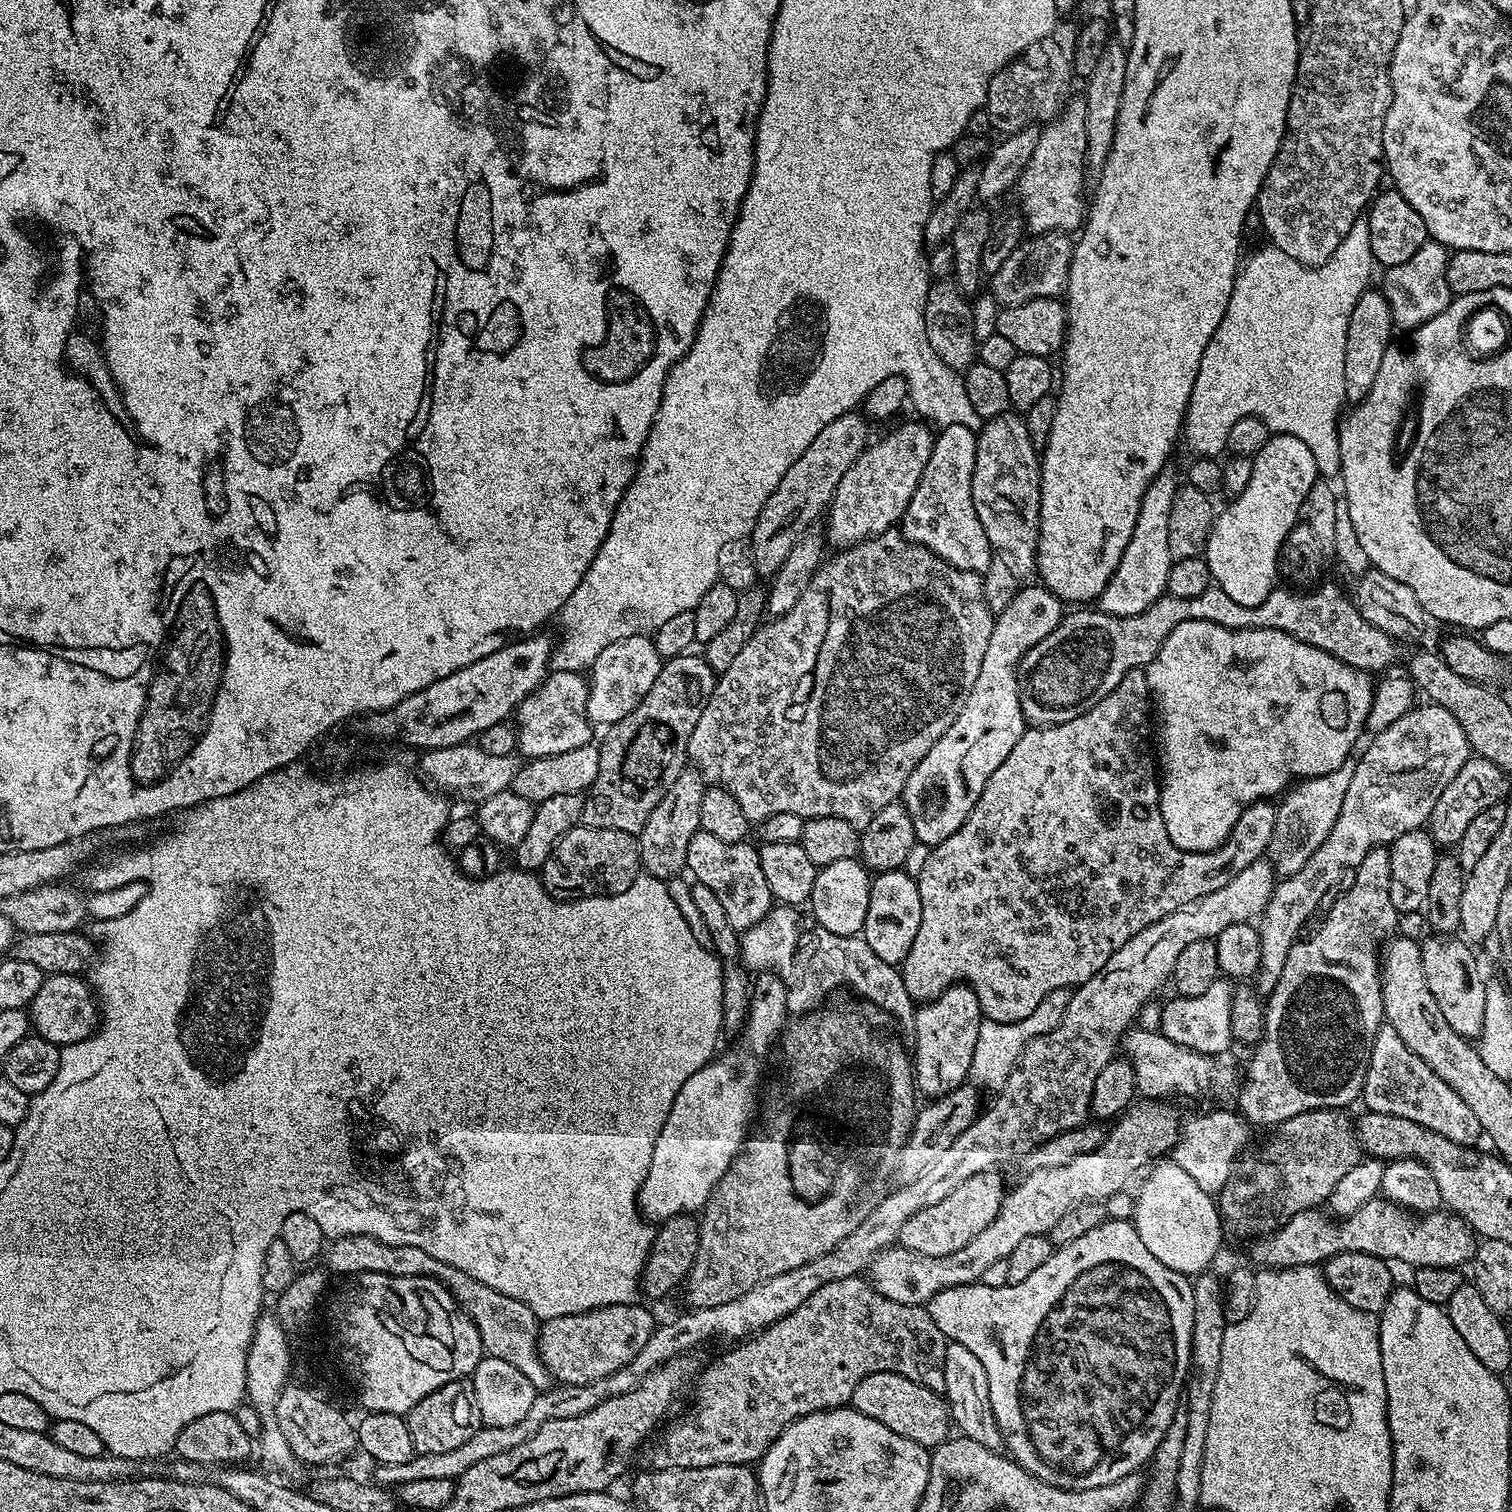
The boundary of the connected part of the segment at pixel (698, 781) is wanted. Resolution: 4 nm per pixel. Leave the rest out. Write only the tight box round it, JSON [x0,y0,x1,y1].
[638,766,706,881]

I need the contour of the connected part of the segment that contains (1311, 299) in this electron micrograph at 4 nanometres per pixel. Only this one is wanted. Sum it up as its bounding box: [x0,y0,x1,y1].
[1188,230,1374,485]

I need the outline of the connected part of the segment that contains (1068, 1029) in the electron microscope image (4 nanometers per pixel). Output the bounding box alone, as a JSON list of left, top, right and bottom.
[375,859,1278,1486]

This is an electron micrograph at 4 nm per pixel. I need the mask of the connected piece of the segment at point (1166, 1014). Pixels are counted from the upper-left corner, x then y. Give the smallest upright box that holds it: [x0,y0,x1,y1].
[1158,979,1233,1057]

